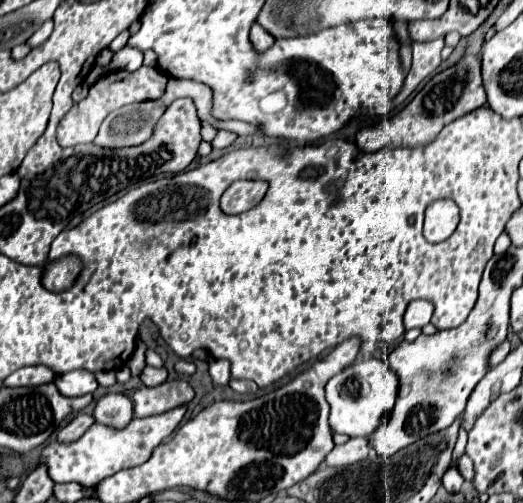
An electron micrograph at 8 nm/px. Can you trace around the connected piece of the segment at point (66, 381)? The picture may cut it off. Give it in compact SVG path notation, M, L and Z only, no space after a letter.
M84 369L68 371L64 375L58 375L54 379L54 385L66 397L78 397L88 393L94 393L96 387L98 387L94 375Z

